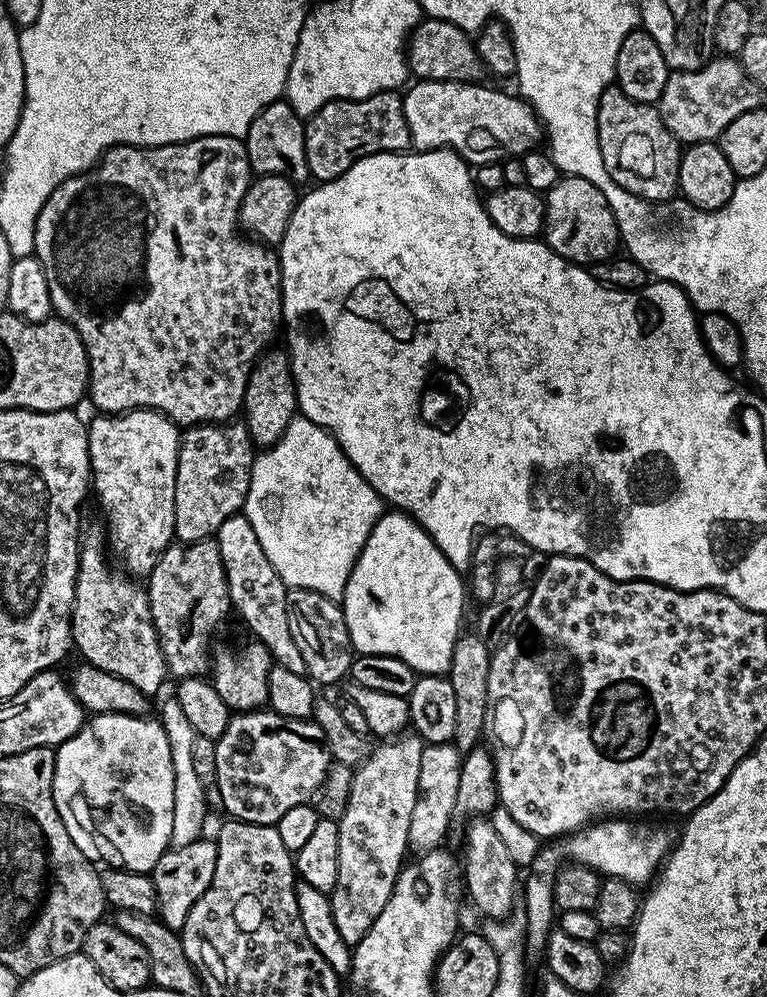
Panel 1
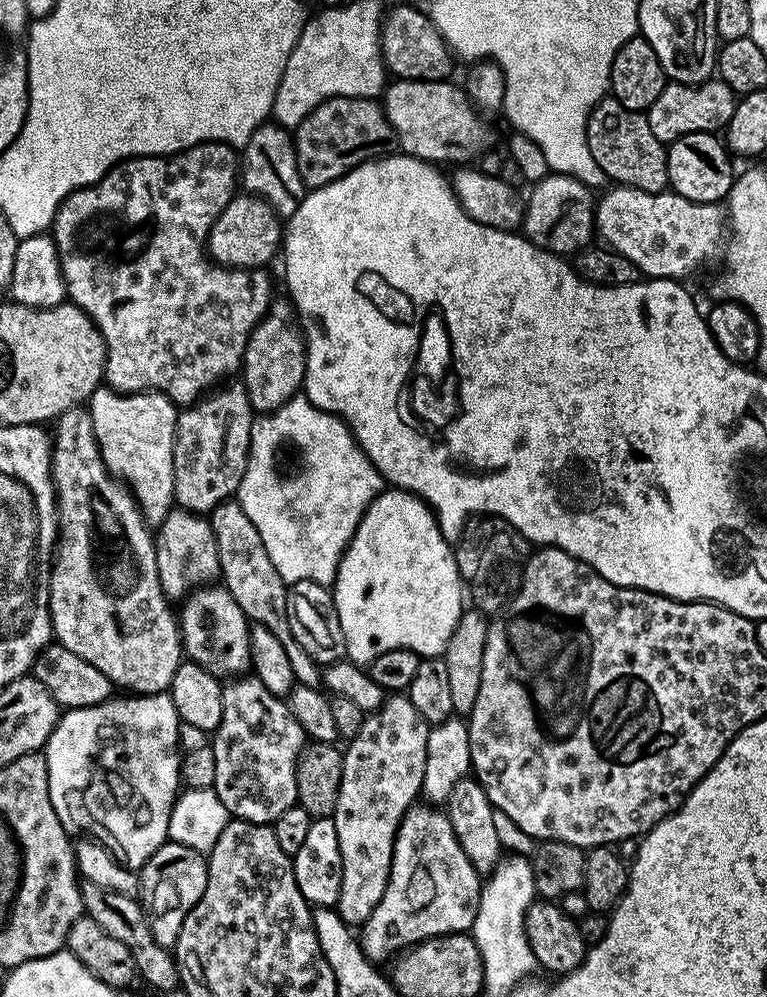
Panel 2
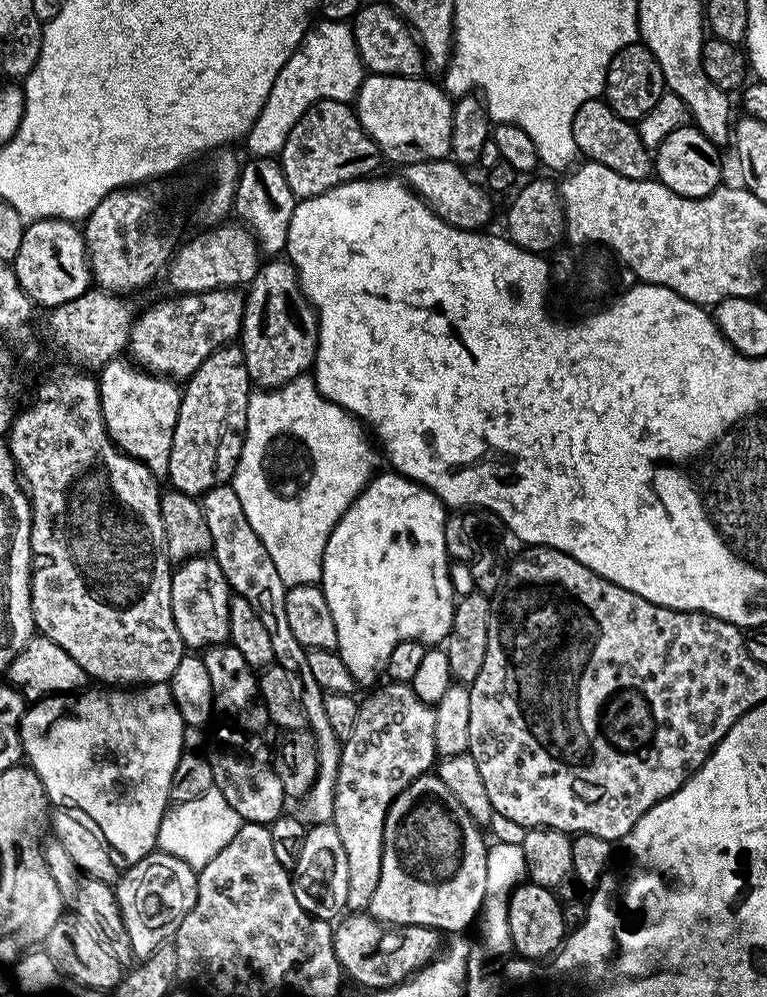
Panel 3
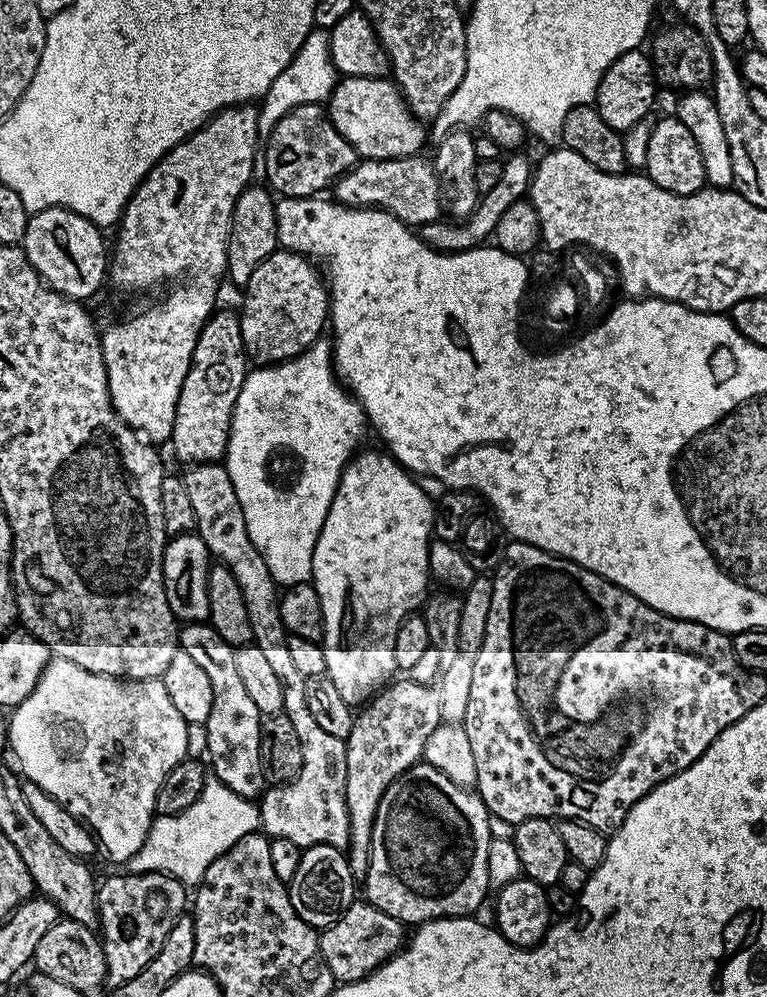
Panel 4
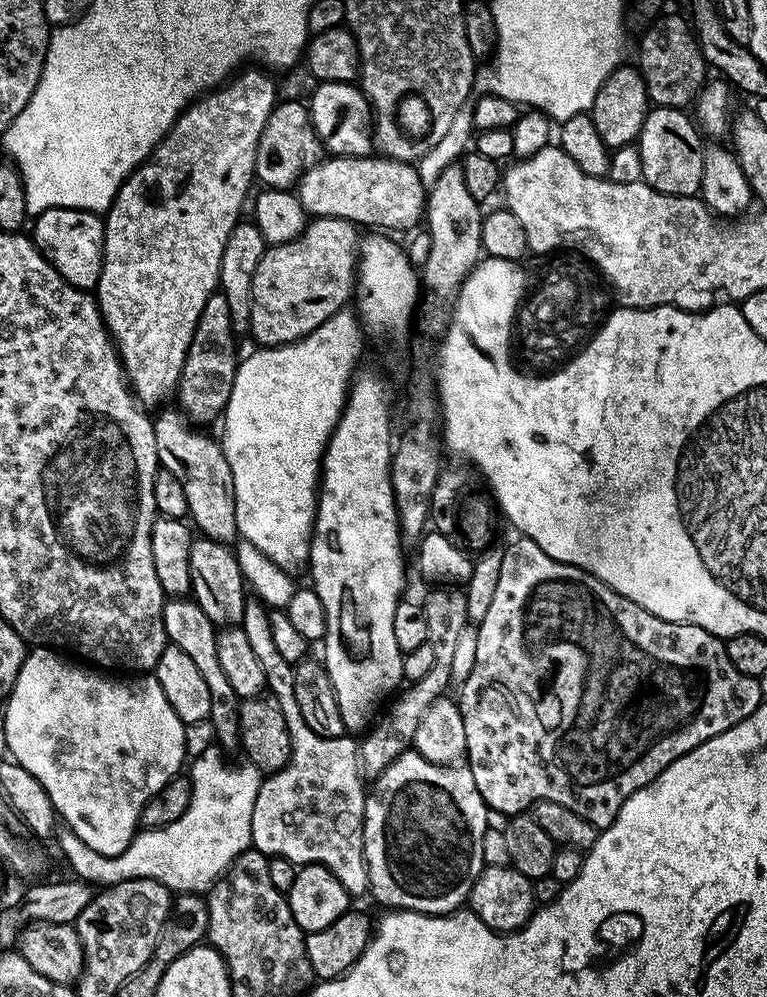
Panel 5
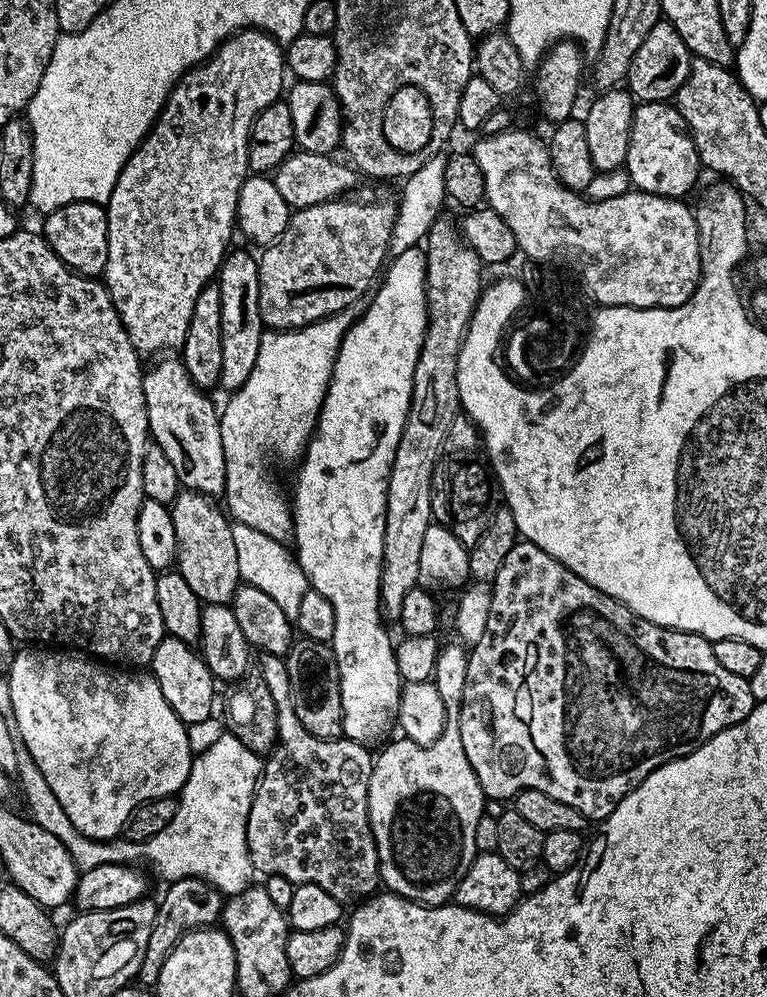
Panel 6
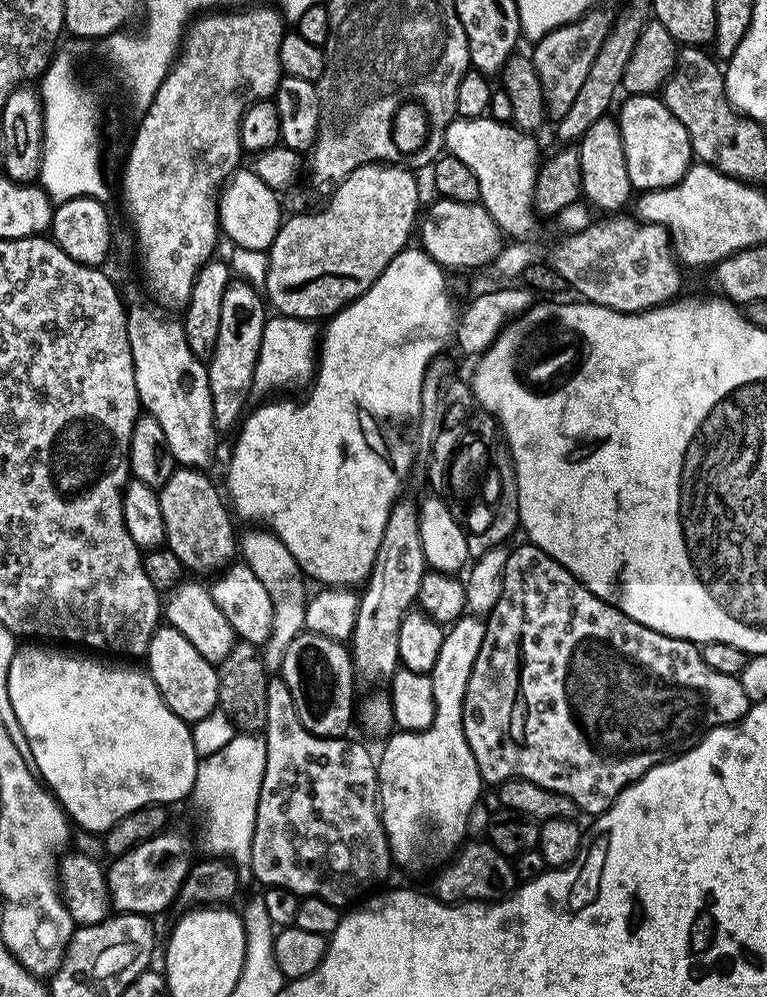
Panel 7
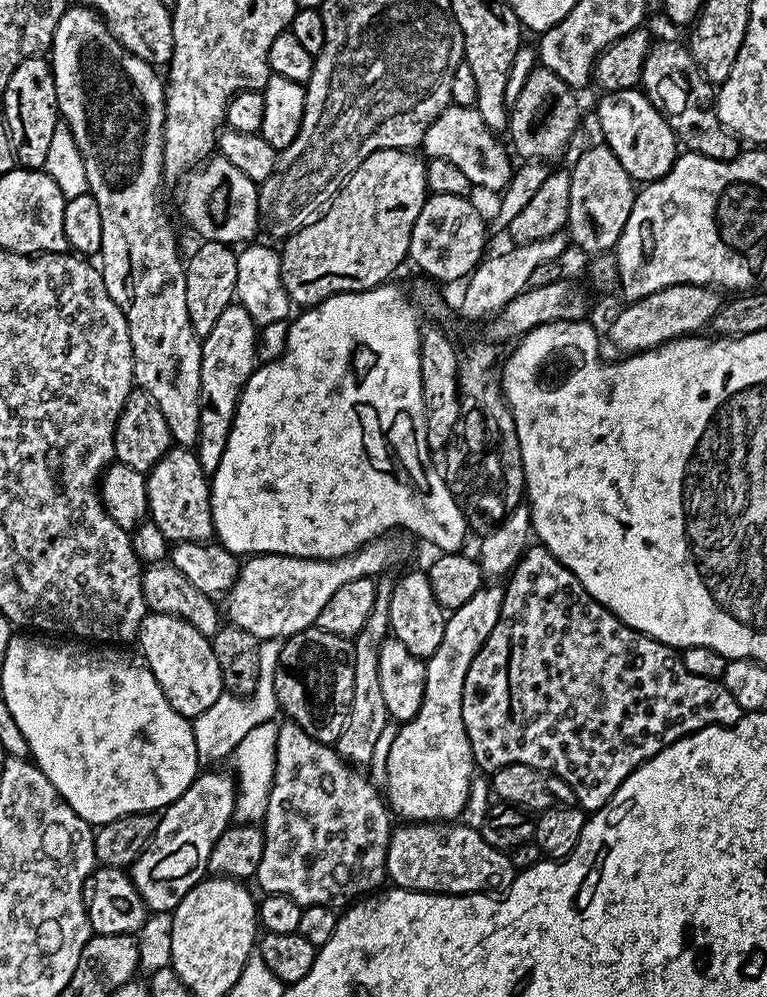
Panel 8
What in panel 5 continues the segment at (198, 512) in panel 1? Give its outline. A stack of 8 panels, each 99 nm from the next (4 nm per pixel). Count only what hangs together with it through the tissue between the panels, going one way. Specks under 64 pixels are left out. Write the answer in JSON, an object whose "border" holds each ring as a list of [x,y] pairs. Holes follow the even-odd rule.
{"border":[[[217,290],[212,293],[198,318],[198,326],[188,347],[178,385],[181,404],[179,407],[193,425],[204,426],[200,424],[208,424],[211,420],[219,421],[223,417],[224,407],[230,398],[230,390],[234,386],[234,374],[238,363],[235,339],[237,340],[237,337],[232,330],[230,306],[223,294]]]}

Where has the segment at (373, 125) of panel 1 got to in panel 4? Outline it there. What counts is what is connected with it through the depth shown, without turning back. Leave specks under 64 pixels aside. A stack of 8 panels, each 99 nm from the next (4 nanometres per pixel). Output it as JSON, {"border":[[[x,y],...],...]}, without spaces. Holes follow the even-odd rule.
{"border":[[[300,104],[294,111],[288,112],[276,123],[265,144],[268,145],[265,148],[263,145],[262,148],[262,168],[264,164],[264,176],[268,179],[267,187],[284,198],[314,196],[323,193],[323,188],[331,189],[358,160],[356,151],[345,142],[342,134],[338,134],[325,109],[318,104]]]}

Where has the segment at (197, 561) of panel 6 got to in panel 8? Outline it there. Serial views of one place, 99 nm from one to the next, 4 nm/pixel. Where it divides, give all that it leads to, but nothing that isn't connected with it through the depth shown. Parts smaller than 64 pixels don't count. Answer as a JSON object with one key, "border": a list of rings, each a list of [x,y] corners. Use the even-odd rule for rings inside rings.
{"border":[[[174,446],[149,472],[148,516],[172,544],[182,542],[209,543],[214,536],[212,489],[209,477],[202,470],[195,451],[188,446]]]}

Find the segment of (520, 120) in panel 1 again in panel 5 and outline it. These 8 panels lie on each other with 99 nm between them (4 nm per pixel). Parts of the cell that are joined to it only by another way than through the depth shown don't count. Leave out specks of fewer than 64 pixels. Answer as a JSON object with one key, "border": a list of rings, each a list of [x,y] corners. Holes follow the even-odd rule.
{"border":[[[325,80],[310,93],[312,125],[320,143],[332,156],[366,156],[374,148],[374,117],[367,96],[355,83]]]}

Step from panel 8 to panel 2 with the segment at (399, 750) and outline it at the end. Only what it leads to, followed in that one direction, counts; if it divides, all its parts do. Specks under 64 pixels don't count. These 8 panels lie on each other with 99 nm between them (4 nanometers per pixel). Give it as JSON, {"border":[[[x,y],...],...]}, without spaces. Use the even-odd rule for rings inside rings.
{"border":[[[427,802],[413,804],[396,831],[386,894],[358,936],[364,953],[373,962],[387,961],[431,936],[468,932],[478,914],[481,887],[481,873],[458,842],[447,811]]]}

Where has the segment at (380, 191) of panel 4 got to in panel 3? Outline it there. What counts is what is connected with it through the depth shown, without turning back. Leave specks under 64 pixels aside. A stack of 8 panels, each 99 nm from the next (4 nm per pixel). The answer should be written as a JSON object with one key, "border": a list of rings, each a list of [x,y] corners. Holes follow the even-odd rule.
{"border":[[[451,158],[442,160],[423,160],[407,165],[403,169],[402,179],[428,207],[433,208],[450,226],[480,230],[492,216],[492,200],[483,187],[480,188],[467,176],[465,169]],[[492,199],[492,200],[491,200]]]}

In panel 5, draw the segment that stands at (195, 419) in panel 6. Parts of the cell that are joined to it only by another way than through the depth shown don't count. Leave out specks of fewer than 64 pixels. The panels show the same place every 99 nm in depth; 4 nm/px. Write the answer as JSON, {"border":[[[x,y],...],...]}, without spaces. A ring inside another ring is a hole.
{"border":[[[179,411],[176,412],[164,412],[154,420],[159,467],[170,470],[170,474],[182,482],[191,523],[212,540],[231,545],[238,533],[234,514],[234,474],[230,474],[230,462],[226,462],[226,454],[217,441],[215,444],[210,437],[203,436],[200,433],[203,431],[197,430]]]}

